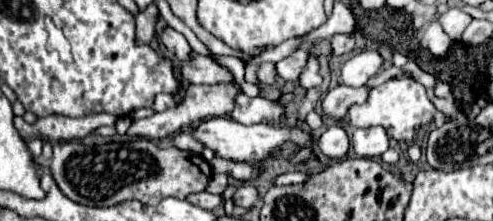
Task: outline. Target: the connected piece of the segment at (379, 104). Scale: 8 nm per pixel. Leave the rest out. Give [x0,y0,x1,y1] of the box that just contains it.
[348,78,436,142]

